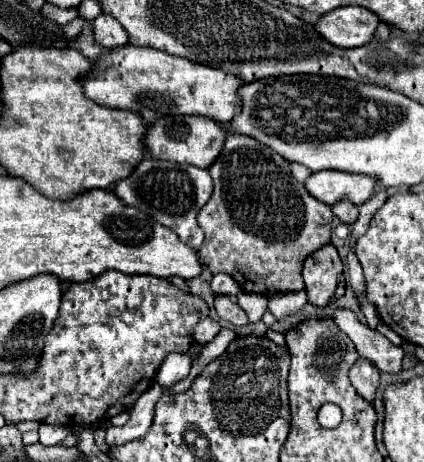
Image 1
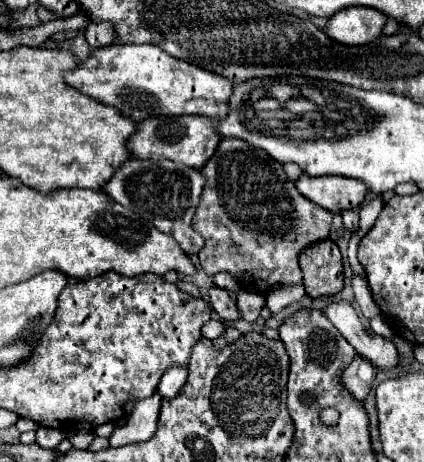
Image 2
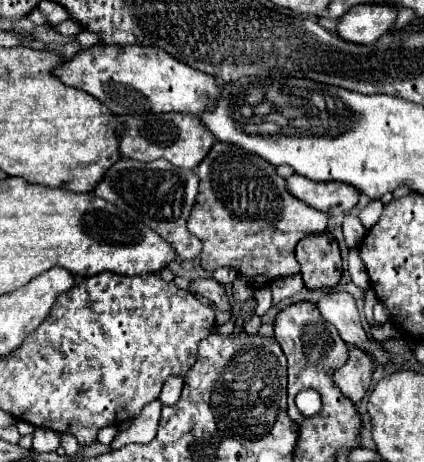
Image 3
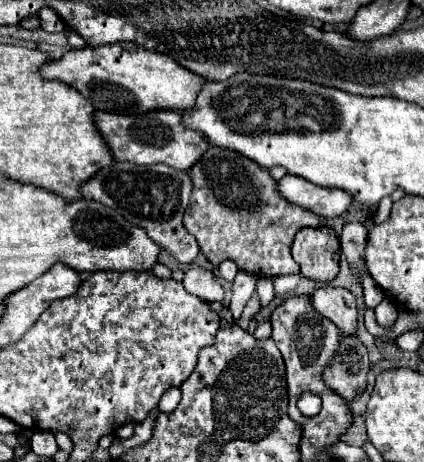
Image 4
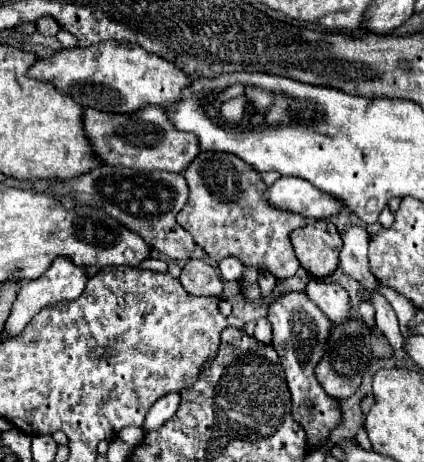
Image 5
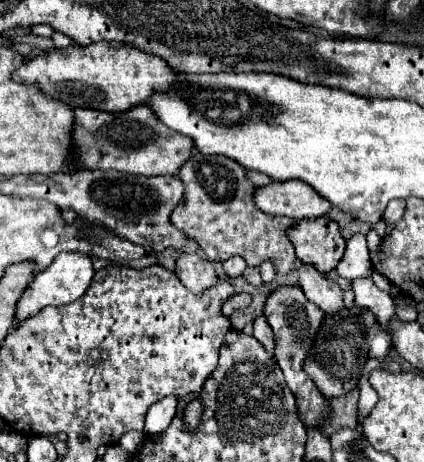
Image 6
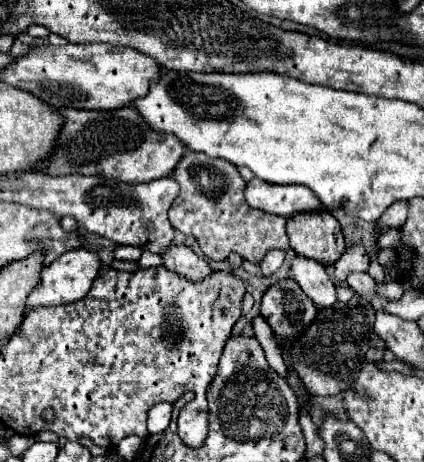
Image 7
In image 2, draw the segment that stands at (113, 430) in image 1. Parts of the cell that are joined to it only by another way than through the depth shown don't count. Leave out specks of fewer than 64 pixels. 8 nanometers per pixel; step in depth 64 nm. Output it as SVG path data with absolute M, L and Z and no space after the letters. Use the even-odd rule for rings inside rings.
M158 392L144 400L144 404L136 404L134 412L130 414L124 426L116 426L114 434L110 436L110 446L126 446L134 442L146 442L156 434L160 416L160 396Z

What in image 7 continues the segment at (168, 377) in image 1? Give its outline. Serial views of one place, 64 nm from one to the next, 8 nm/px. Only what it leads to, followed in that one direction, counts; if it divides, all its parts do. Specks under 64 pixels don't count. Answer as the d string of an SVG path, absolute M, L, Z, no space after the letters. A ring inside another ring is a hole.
M168 402L152 406L152 410L148 412L148 432L150 434L164 432L166 426L170 424L170 414L172 414L172 404Z

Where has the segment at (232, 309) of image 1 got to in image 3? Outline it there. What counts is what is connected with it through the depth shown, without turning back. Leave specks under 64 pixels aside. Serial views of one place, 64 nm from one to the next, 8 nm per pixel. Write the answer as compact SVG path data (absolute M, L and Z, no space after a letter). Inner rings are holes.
M194 278L194 280L190 280L190 288L194 292L198 292L200 296L204 296L206 300L210 300L216 308L230 310L230 302L224 292L224 286L220 282L216 282L214 278Z

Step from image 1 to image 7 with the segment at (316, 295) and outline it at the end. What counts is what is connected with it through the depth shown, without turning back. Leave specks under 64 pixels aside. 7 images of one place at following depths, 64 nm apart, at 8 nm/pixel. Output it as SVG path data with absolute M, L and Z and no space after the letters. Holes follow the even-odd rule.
M328 210L298 212L288 218L286 232L296 254L334 264L346 250L338 220Z

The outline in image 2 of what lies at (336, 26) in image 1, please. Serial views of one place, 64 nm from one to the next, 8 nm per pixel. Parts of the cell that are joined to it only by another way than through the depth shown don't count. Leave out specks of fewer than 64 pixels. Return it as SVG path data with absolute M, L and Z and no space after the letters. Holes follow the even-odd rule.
M352 6L334 14L324 32L340 44L360 46L376 40L384 30L386 20L388 16L384 16L380 10L368 6Z

